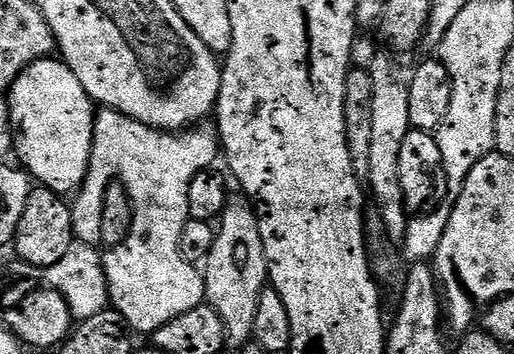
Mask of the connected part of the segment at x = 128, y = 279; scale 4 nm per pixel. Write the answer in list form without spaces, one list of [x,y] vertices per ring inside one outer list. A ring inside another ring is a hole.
[[[106,107],[96,114],[93,123],[89,173],[71,201],[73,235],[85,244],[100,246],[105,189],[116,181],[127,187],[133,200],[133,226],[125,242],[104,254],[104,265],[112,308],[123,315],[134,334],[151,335],[163,323],[171,323],[175,315],[183,315],[183,311],[205,301],[202,270],[183,259],[179,247],[185,222],[190,220],[187,187],[201,169],[210,168],[219,157],[216,132],[201,128],[205,127],[162,131]]]

